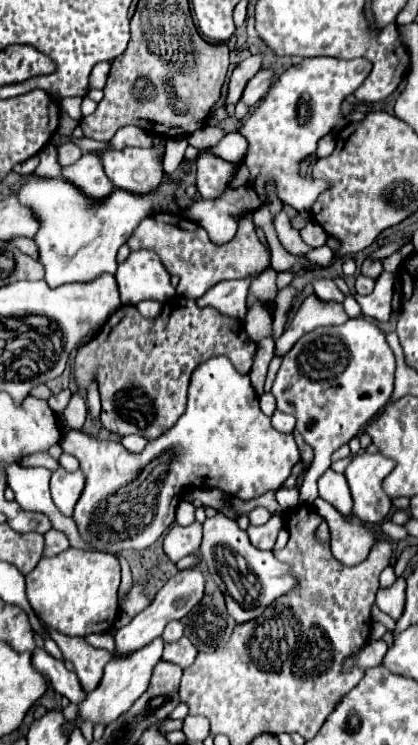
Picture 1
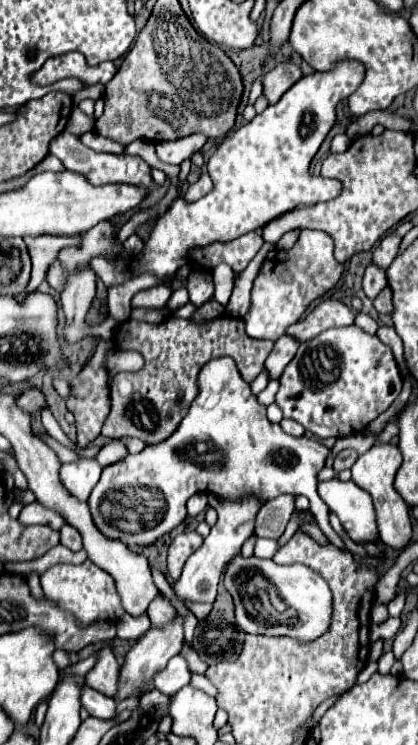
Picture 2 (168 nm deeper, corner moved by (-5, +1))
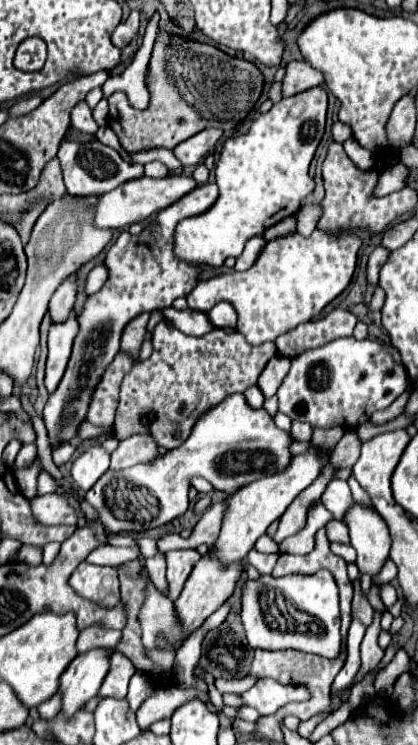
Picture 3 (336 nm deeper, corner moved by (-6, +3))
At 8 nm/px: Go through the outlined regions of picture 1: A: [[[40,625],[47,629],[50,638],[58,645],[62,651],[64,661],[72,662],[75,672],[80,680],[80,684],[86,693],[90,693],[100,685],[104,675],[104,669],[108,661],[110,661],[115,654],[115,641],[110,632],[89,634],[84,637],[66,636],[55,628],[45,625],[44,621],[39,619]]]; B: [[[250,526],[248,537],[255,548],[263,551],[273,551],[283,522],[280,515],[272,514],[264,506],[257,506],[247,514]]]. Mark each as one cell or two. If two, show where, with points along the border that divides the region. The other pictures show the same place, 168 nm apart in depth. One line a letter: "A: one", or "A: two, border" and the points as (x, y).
A: two, border (83, 638), (95, 647), (107, 649), (113, 654)
B: two, border (273, 514), (268, 521), (261, 525), (250, 525)

